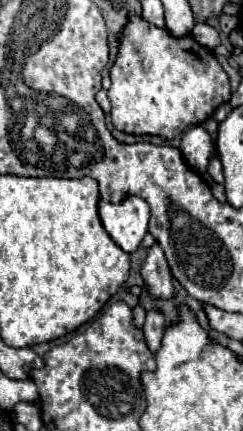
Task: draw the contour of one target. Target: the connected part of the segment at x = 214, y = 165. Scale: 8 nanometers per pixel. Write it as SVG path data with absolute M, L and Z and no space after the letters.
M213 156L213 158L209 160L209 174L211 174L211 178L213 178L215 182L220 184L224 183L222 164L217 156Z

